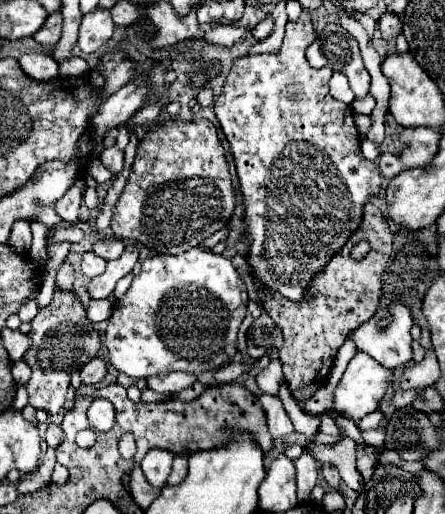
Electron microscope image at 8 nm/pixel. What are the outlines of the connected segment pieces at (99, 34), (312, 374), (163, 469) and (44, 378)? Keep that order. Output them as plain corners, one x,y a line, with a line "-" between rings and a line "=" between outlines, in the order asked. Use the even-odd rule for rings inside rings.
96,8
94,12
88,12
82,16
78,46
82,48
82,52
96,52
112,36
112,32
114,32
114,22
112,22
110,10
=
366,204
358,232
352,236
350,242
346,242
346,248
342,248
342,252
338,252
334,260
330,260
330,264
316,276
316,280
312,280
306,298
302,302
290,302
284,296
264,288
260,280
254,280
264,310
270,314
274,324
284,334
284,344
280,348
280,362
284,368
288,388
296,398
296,402
308,400
320,386
324,386
330,368
334,364
336,352
344,344
348,332
374,316
382,292
380,280
386,262
390,258
390,252
392,252
392,232
388,220
374,204
-
360,240
366,240
370,244
370,252
362,260
354,260
350,256
350,250
=
152,448
152,450
148,450
148,454
146,454
144,460
142,460
142,470
144,470
146,480
148,480
152,486
162,488
162,486
166,484
168,474
170,474
172,460
174,460
174,454
168,452
168,450
162,450
162,448
=
62,288
54,290
52,302
42,308
36,318
32,318
30,326
32,332
28,336
32,344
24,354
24,360
32,368
30,380
24,384
28,392
28,404
46,410
48,416
54,416
64,406
72,372
78,372
98,354
102,340
94,324
88,320
86,308
82,306
80,298
74,292
66,292

